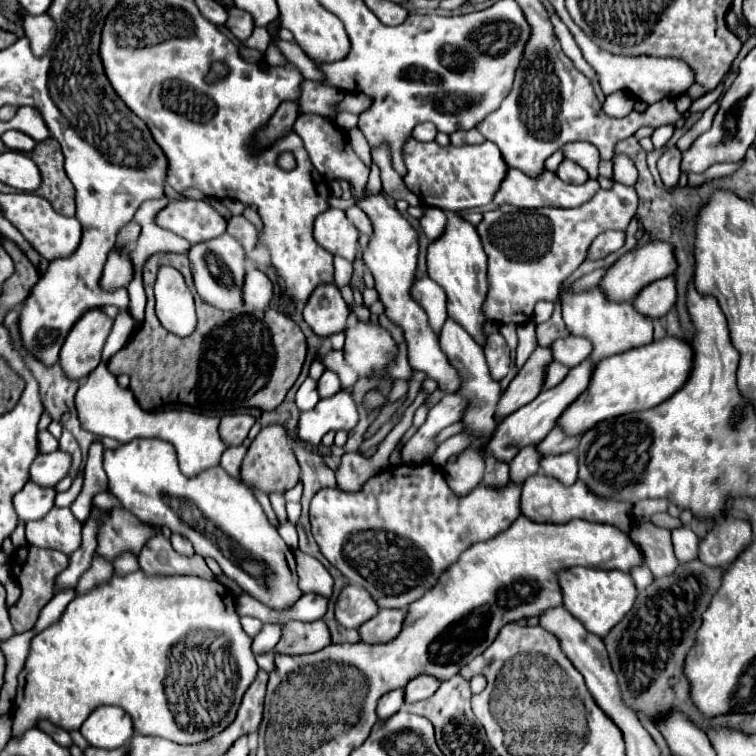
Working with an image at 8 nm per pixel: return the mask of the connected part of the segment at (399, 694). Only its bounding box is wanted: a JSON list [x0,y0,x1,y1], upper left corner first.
[377,688,405,720]

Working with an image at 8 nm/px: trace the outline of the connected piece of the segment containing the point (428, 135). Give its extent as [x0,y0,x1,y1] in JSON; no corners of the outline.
[413,122,437,142]

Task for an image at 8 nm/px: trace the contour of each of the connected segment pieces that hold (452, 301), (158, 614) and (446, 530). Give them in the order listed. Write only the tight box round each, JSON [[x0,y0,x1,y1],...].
[[427,212,489,346],[11,570,257,744],[311,464,521,610]]

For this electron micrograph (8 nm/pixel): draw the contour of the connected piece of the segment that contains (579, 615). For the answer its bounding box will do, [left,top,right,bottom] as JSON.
[559,568,637,636]

